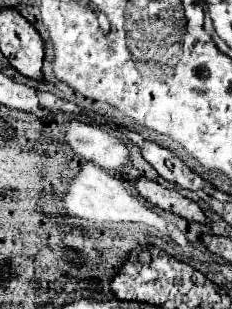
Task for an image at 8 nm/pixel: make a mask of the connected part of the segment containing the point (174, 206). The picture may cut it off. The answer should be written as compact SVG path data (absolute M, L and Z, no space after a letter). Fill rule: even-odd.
M140 177L138 181L134 181L136 185L136 191L148 199L152 205L160 207L160 209L166 209L166 211L172 211L184 219L190 219L190 221L206 221L202 209L198 207L198 203L194 203L192 199L188 197L182 197L178 191L172 191L172 189L166 189L164 185L152 181L152 179L146 179L146 177Z

